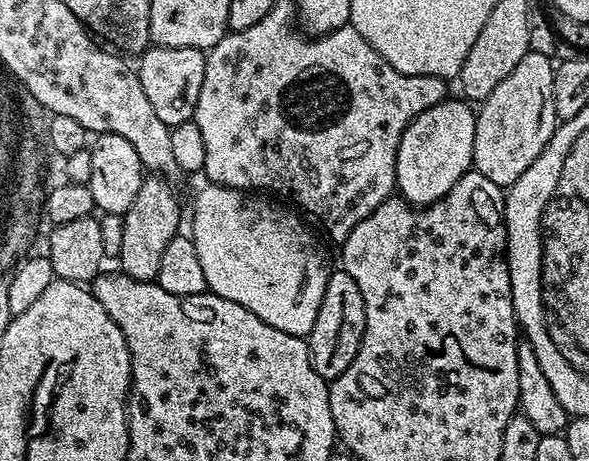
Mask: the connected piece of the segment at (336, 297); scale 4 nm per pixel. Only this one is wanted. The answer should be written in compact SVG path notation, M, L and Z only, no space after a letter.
M340 267L330 274L324 287L324 299L320 299L320 311L316 311L316 323L312 323L312 331L308 338L310 358L316 375L320 375L327 383L334 381L356 359L356 351L360 351L360 339L364 339L366 326L366 308L364 295L360 295L360 287L356 287L356 279L348 275Z

